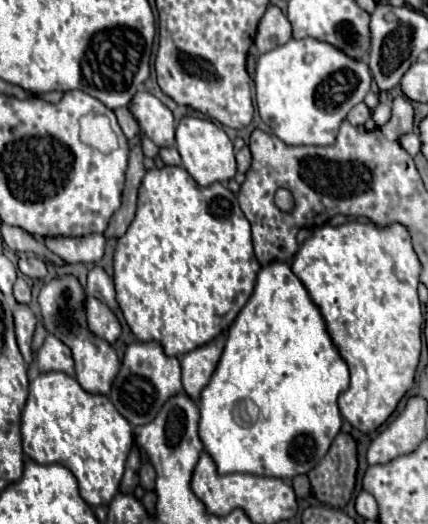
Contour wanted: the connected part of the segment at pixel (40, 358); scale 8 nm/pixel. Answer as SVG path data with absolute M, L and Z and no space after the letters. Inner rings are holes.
M47 334L43 346L37 352L37 368L39 372L65 372L75 376L75 364L69 346L57 340L53 334Z

